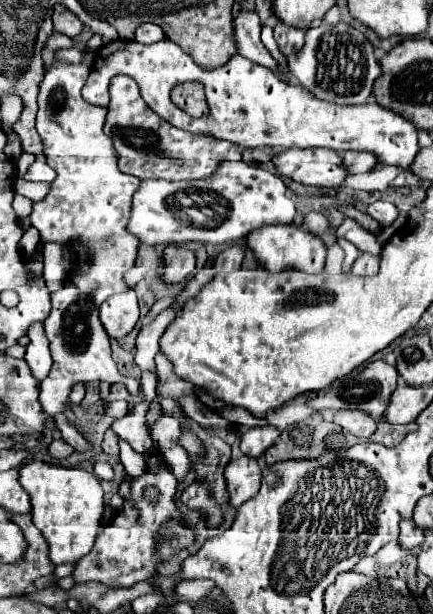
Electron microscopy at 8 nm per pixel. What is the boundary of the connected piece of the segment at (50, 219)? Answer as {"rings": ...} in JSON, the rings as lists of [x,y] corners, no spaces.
{"rings":[[[53,59],[45,73],[39,89],[37,131],[45,145],[47,163],[57,171],[57,179],[51,183],[47,197],[33,205],[31,213],[31,225],[41,233],[41,241],[71,243],[81,239],[91,255],[89,267],[85,271],[75,267],[63,289],[51,295],[53,307],[45,319],[53,367],[47,379],[41,381],[39,399],[43,411],[55,419],[63,439],[75,451],[91,451],[93,445],[69,423],[65,415],[73,385],[91,381],[125,383],[131,395],[139,395],[139,383],[135,379],[125,379],[111,359],[109,335],[103,331],[99,321],[99,307],[111,295],[129,289],[123,281],[123,273],[135,263],[139,239],[135,239],[135,235],[131,235],[125,227],[131,215],[131,197],[141,181],[133,175],[125,175],[117,167],[113,143],[103,133],[107,109],[89,105],[81,97],[87,75],[87,65],[69,65],[59,59]]]}

